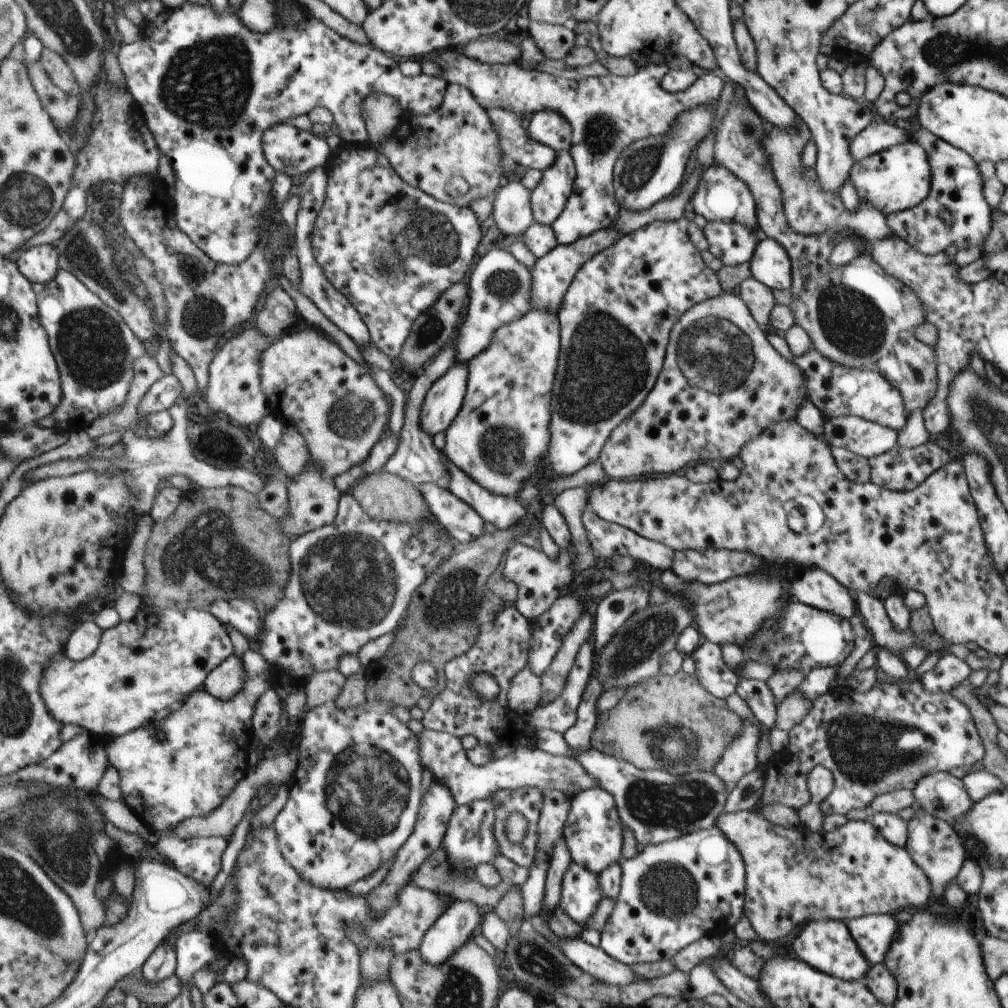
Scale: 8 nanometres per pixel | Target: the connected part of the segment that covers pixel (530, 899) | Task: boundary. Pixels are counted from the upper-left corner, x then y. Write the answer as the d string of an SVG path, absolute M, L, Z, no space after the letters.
M539 852L534 854L534 863L528 869L528 878L525 883L519 886L523 904L523 920L530 920L533 915L540 912L542 897L544 894L545 874L548 860Z

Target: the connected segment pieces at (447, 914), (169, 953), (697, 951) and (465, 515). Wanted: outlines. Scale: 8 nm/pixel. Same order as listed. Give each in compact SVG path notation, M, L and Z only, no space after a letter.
M455 900L426 933L420 954L429 964L445 964L479 932L485 913L471 900Z
M169 938L163 940L163 944L155 950L154 954L142 967L142 975L149 982L163 982L167 978L174 977L177 970L178 955L176 954L176 942L169 943Z
M703 936L691 944L687 944L679 953L671 959L675 969L689 973L701 961L715 957L721 952L721 937L708 938Z
M433 482L419 487L433 515L458 543L469 543L486 534L485 520L467 502Z

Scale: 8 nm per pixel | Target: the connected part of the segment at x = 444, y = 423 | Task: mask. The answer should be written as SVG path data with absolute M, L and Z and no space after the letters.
M456 362L429 390L421 410L421 428L431 437L450 429L462 410L469 380L468 364Z

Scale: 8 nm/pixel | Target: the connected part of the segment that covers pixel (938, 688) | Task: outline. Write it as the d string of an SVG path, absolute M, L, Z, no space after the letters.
M957 654L944 655L918 679L927 692L947 692L969 676L970 669Z

